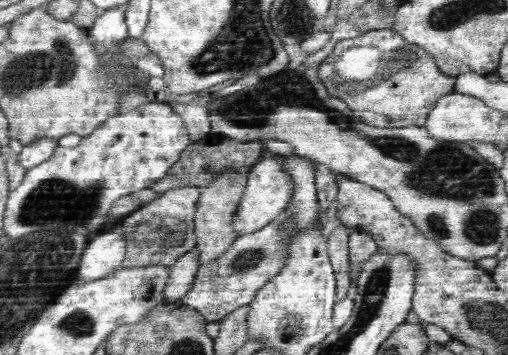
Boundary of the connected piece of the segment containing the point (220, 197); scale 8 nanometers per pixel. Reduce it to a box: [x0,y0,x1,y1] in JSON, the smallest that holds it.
[195,170,249,265]

